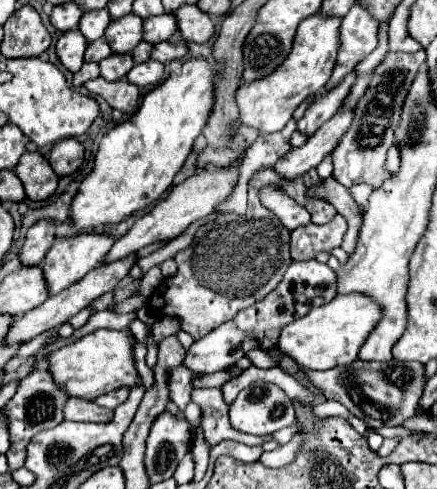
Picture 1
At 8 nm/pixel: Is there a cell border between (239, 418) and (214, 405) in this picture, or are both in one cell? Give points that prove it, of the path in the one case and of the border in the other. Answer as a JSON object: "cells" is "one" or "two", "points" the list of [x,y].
{"cells":"two","points":[[229,406],[230,425],[236,431],[257,436],[272,434]]}

